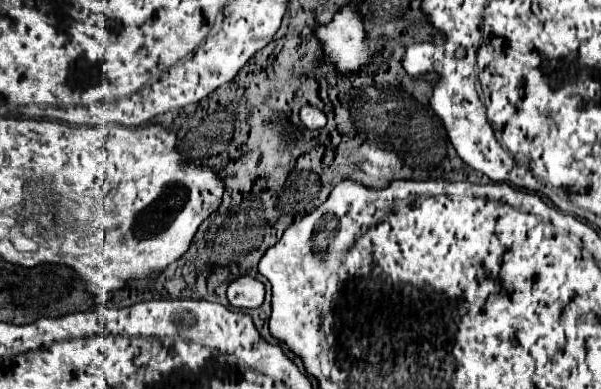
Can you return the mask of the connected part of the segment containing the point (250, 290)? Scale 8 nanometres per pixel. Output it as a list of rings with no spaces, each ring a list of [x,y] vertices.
[[[237,277],[231,281],[227,289],[227,299],[237,309],[255,309],[261,307],[265,295],[265,287],[261,281],[253,277]]]

